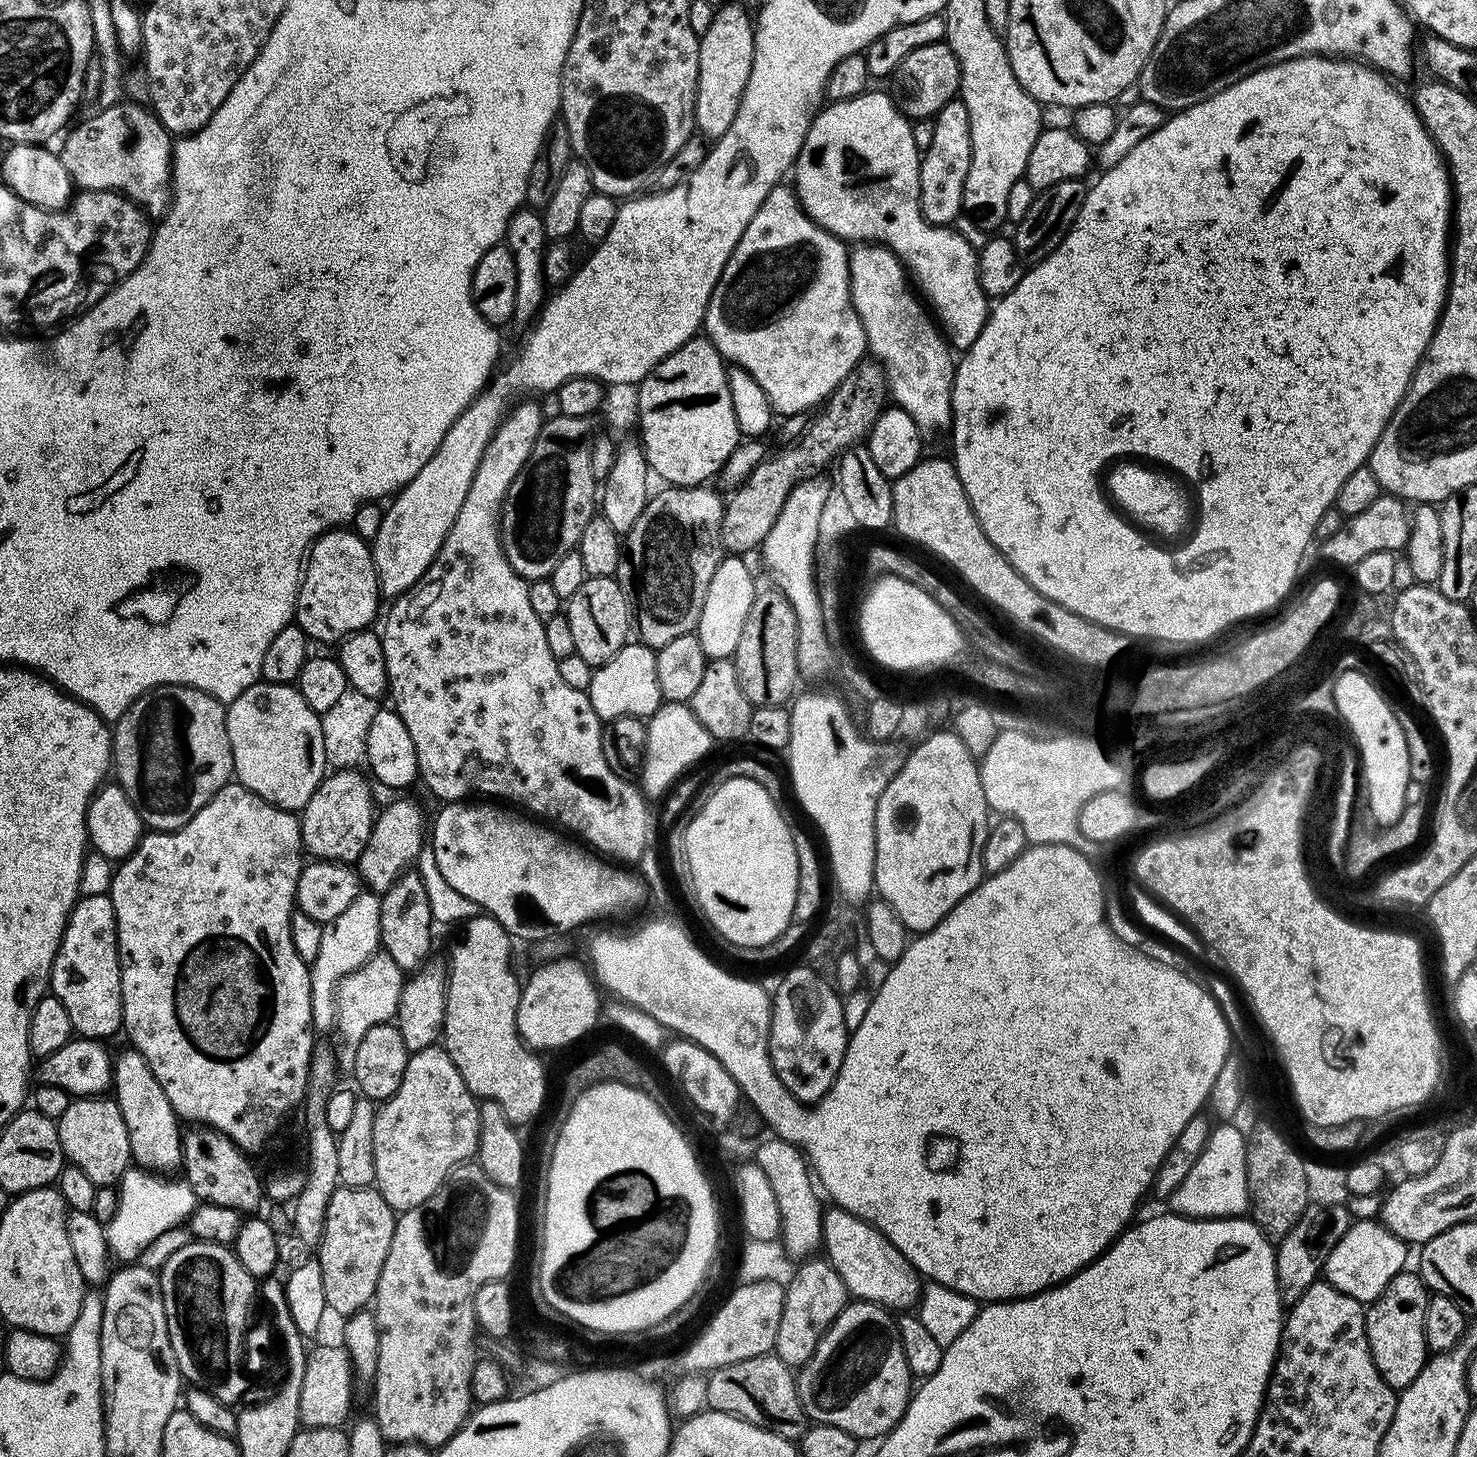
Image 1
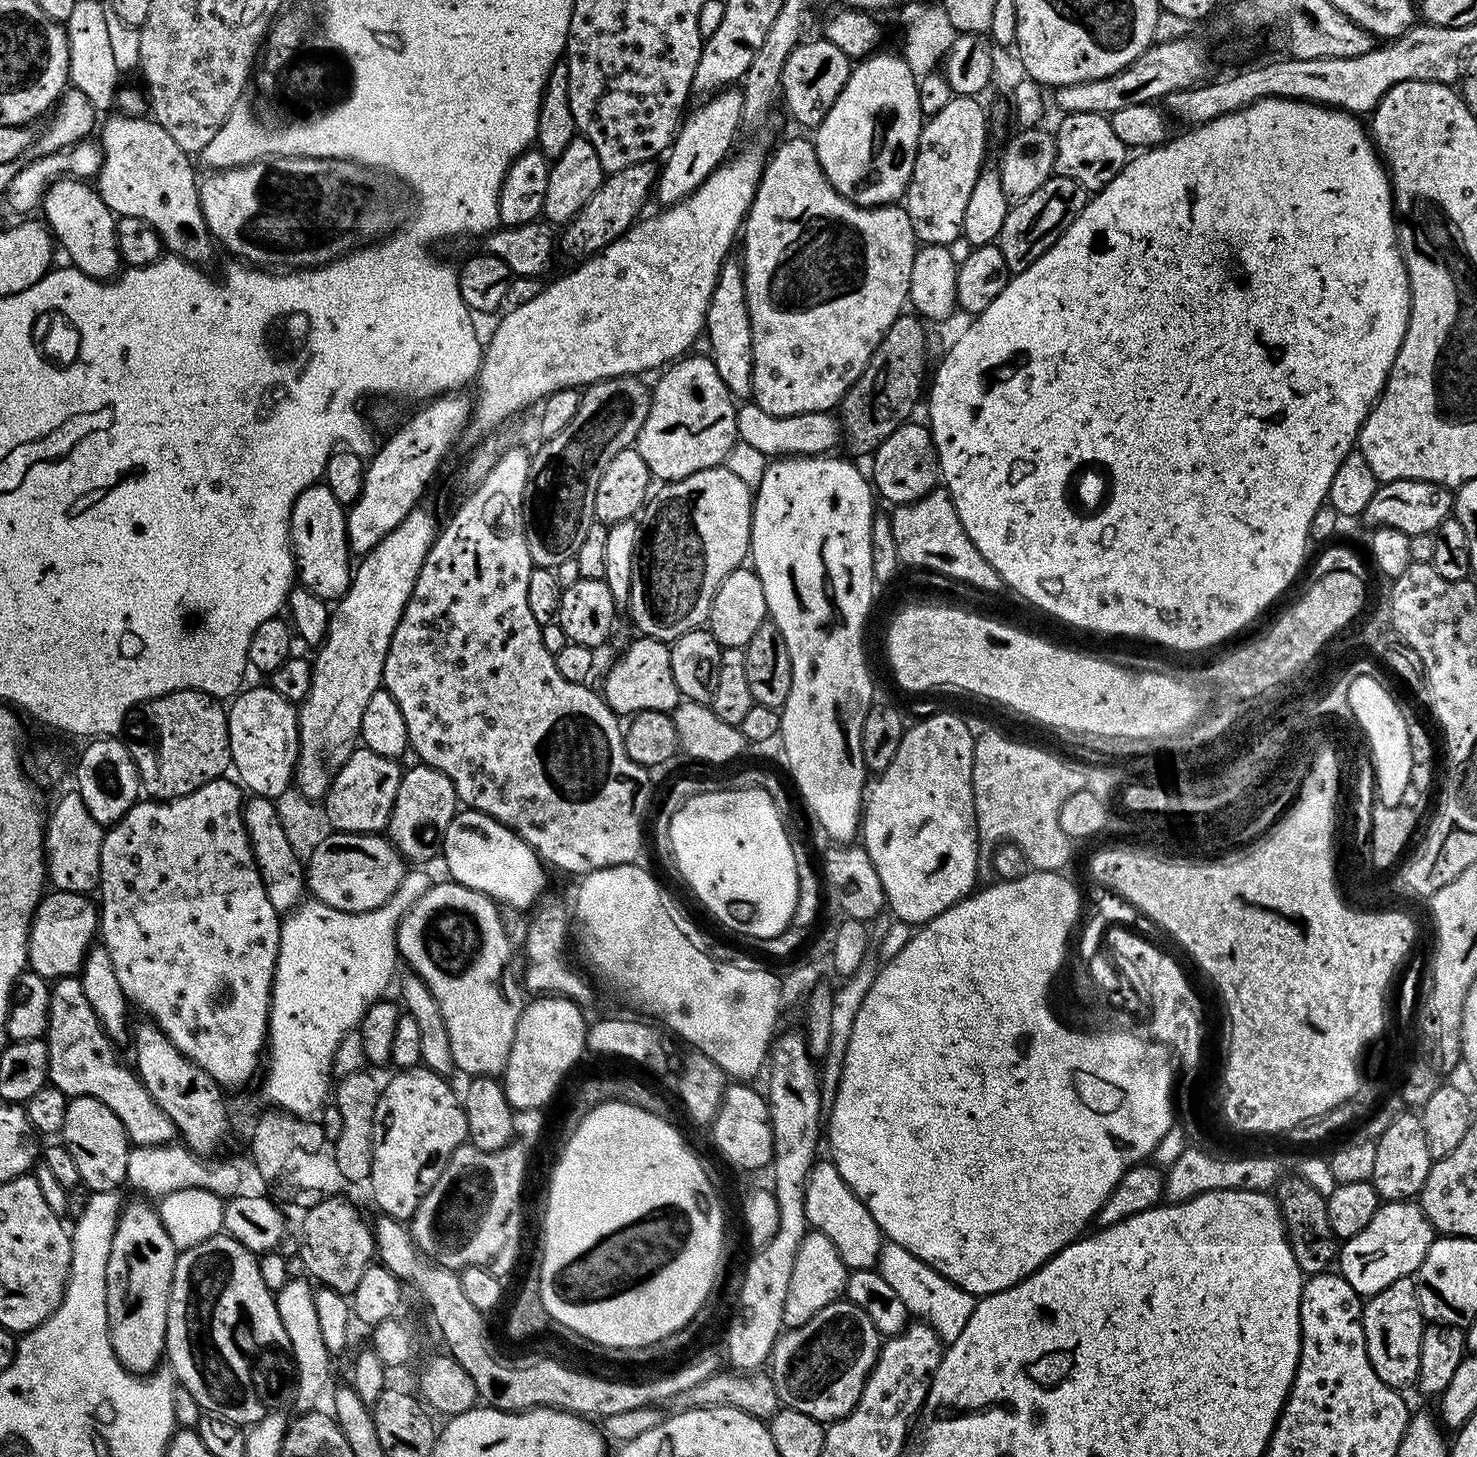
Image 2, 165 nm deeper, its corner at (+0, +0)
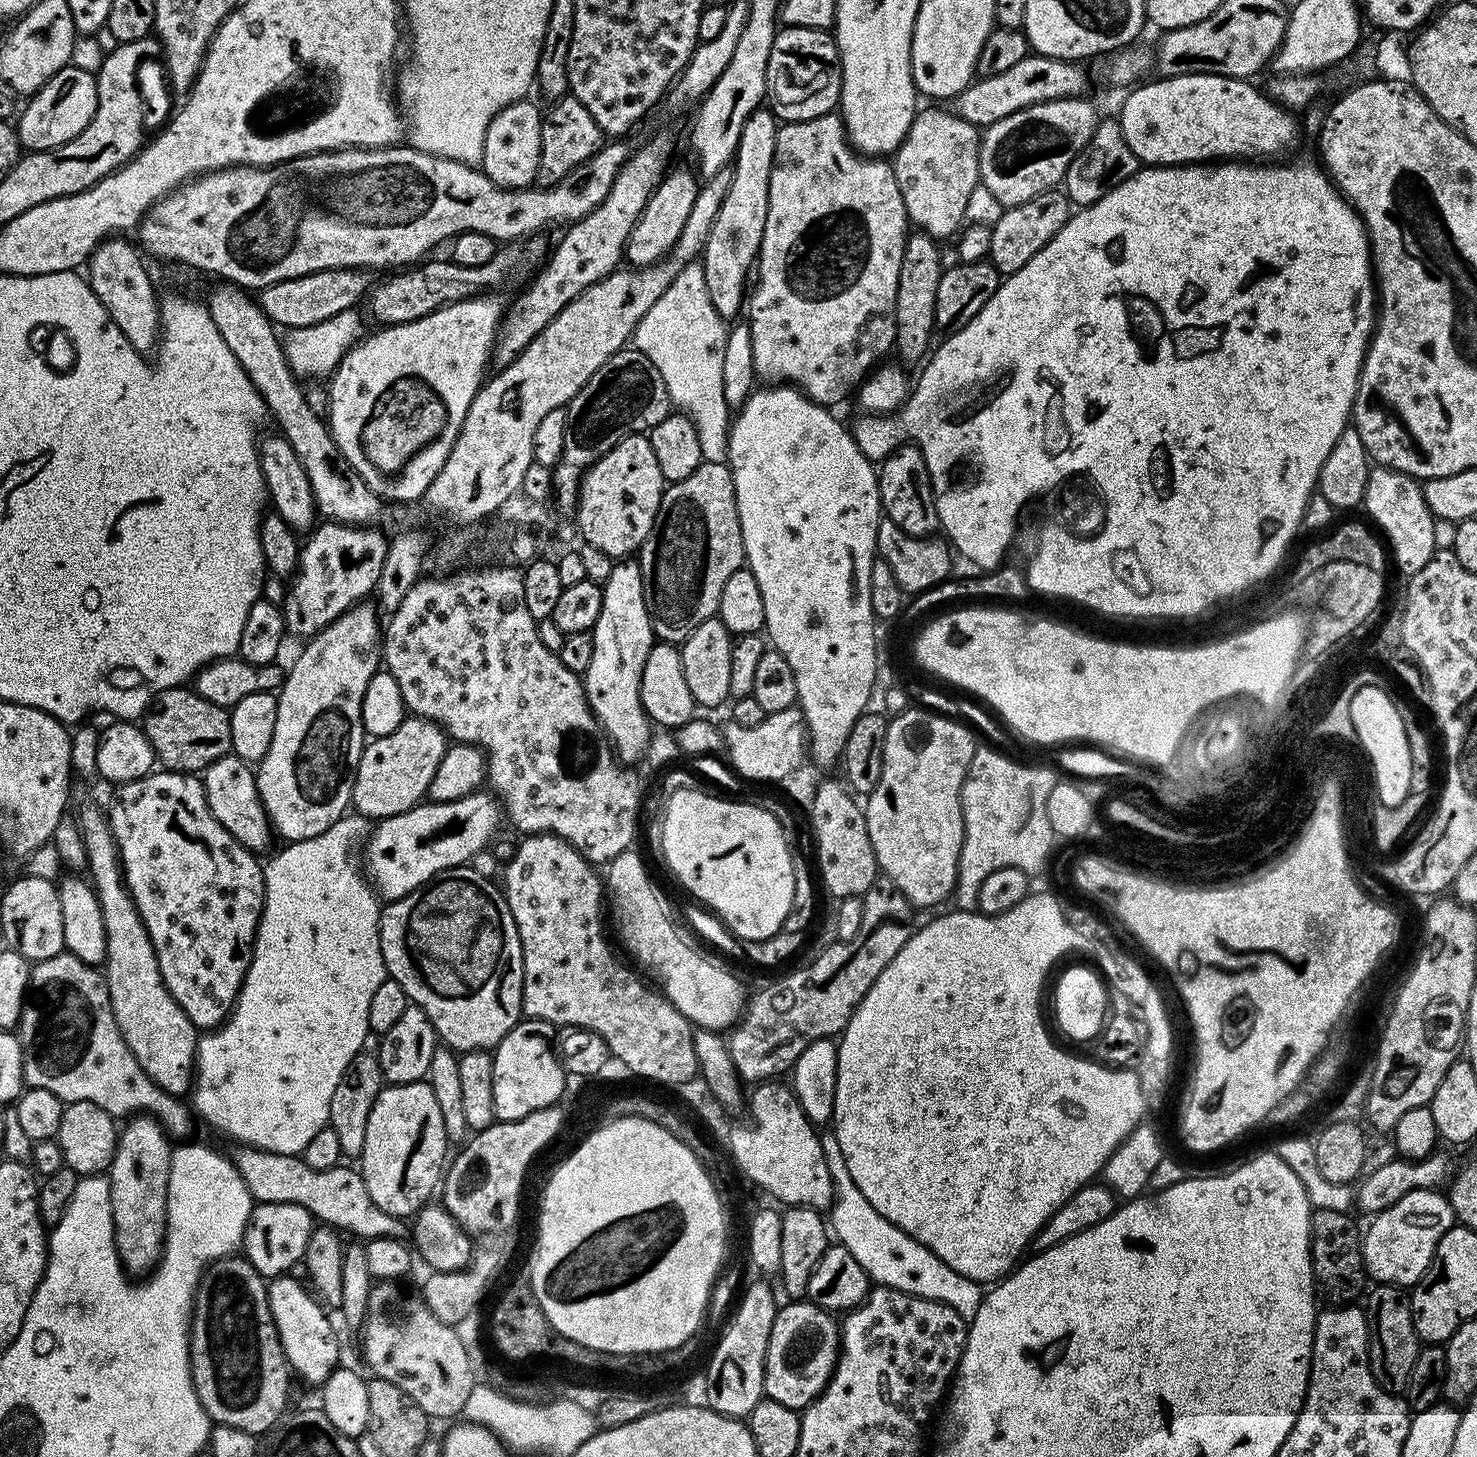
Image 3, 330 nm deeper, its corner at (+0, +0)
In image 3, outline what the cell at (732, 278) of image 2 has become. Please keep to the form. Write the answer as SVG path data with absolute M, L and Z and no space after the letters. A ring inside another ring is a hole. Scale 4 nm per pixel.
M757 110L746 118L746 126L742 126L742 138L736 147L734 163L731 165L733 181L726 196L722 199L721 209L714 218L713 229L710 230L709 238L705 242L702 253L702 263L705 268L706 285L710 290L710 299L714 302L714 309L720 316L731 318L741 315L746 304L746 292L744 287L748 284L748 271L753 271L757 263L762 238L766 234L766 214L770 210L770 170L774 162L774 146L776 145L776 129L778 121L771 111Z

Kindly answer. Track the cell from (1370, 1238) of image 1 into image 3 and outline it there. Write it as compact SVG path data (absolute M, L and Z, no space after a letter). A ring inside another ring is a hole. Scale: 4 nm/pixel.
M1419 1188L1406 1198L1394 1202L1386 1210L1375 1213L1371 1217L1372 1225L1365 1227L1362 1232L1364 1245L1364 1270L1373 1281L1381 1284L1395 1284L1397 1286L1415 1286L1426 1274L1430 1262L1434 1258L1434 1250L1438 1242L1457 1223L1456 1215L1452 1213L1452 1204L1443 1191L1431 1188Z

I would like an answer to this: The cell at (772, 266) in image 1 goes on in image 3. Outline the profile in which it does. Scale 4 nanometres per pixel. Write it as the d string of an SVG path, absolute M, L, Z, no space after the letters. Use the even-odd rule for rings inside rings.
M835 111L825 116L809 120L784 122L776 129L774 162L770 170L770 210L766 214L766 234L758 257L760 281L756 284L756 293L751 293L746 304L747 323L752 329L751 367L755 375L760 376L772 386L795 386L816 404L833 406L840 404L848 395L855 393L866 377L885 359L888 351L892 352L896 343L896 295L898 294L898 270L902 270L904 243L910 235L910 221L902 194L898 190L896 175L891 163L884 158L869 158L858 154L848 142L848 131L844 129L843 119Z

